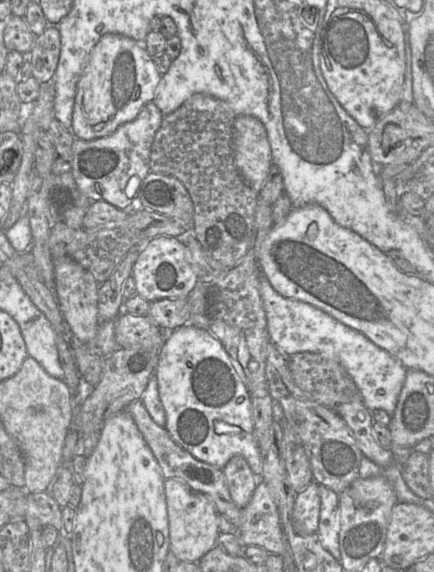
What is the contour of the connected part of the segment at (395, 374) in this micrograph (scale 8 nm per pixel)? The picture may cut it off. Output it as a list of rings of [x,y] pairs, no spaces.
[[[261,274],[259,284],[270,340],[285,356],[310,352],[336,361],[352,378],[370,411],[382,409],[393,415],[407,372],[397,358],[323,310],[282,296],[264,274]]]

